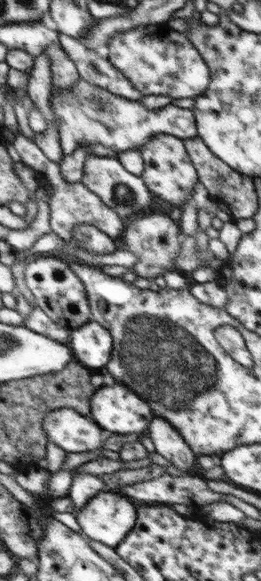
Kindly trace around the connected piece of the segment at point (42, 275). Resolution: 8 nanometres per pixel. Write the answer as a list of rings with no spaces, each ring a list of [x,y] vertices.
[[[55,254],[37,255],[34,262],[25,264],[24,280],[36,298],[36,306],[64,329],[72,331],[91,320],[85,285]]]

